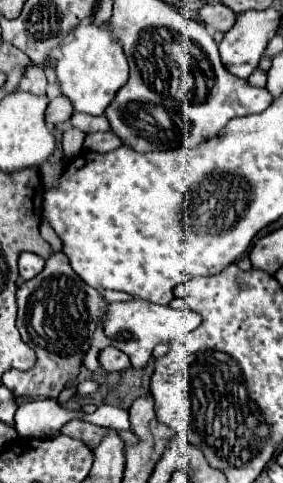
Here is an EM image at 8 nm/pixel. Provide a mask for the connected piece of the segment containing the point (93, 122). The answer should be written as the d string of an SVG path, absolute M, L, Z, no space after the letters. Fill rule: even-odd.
M74 113L70 117L70 123L84 131L84 133L94 133L94 131L108 131L110 125L108 125L108 119L104 119L104 115L98 115L98 117L92 117L92 115L84 115L84 113Z

